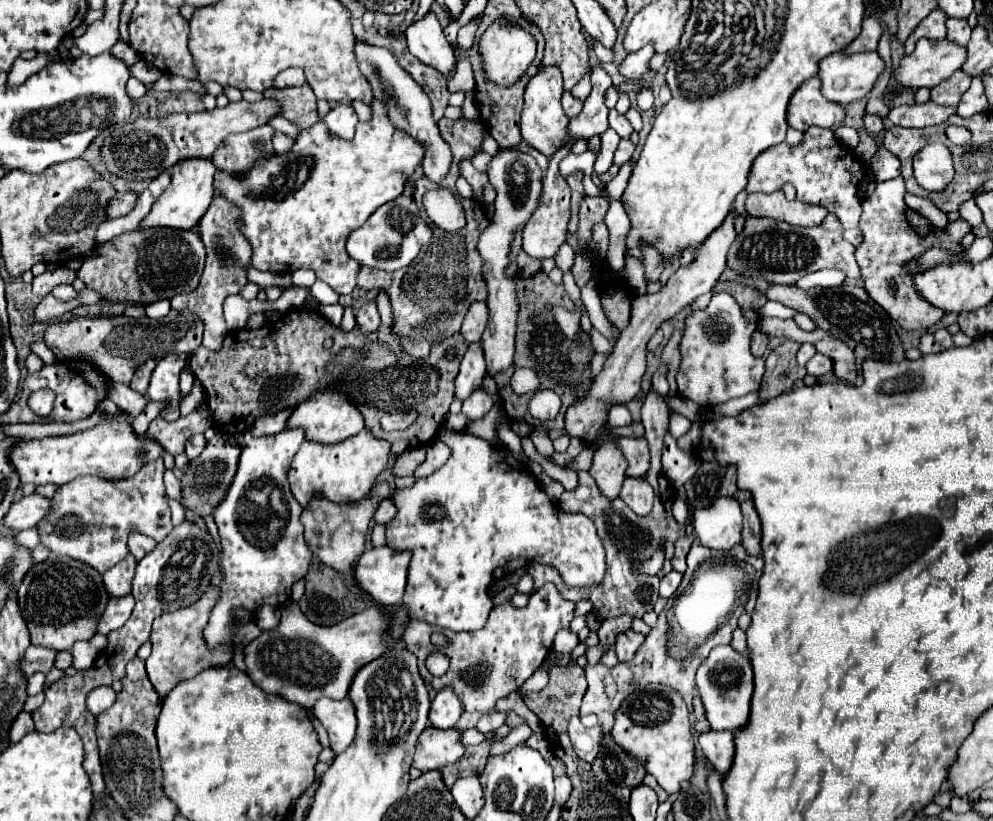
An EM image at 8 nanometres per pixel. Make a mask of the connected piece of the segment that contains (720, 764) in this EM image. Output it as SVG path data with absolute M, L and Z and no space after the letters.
M708 731L708 733L700 735L698 743L700 743L706 759L714 767L714 771L718 771L720 779L724 779L734 763L734 753L736 753L734 735L730 735L730 731L726 731L726 733Z

